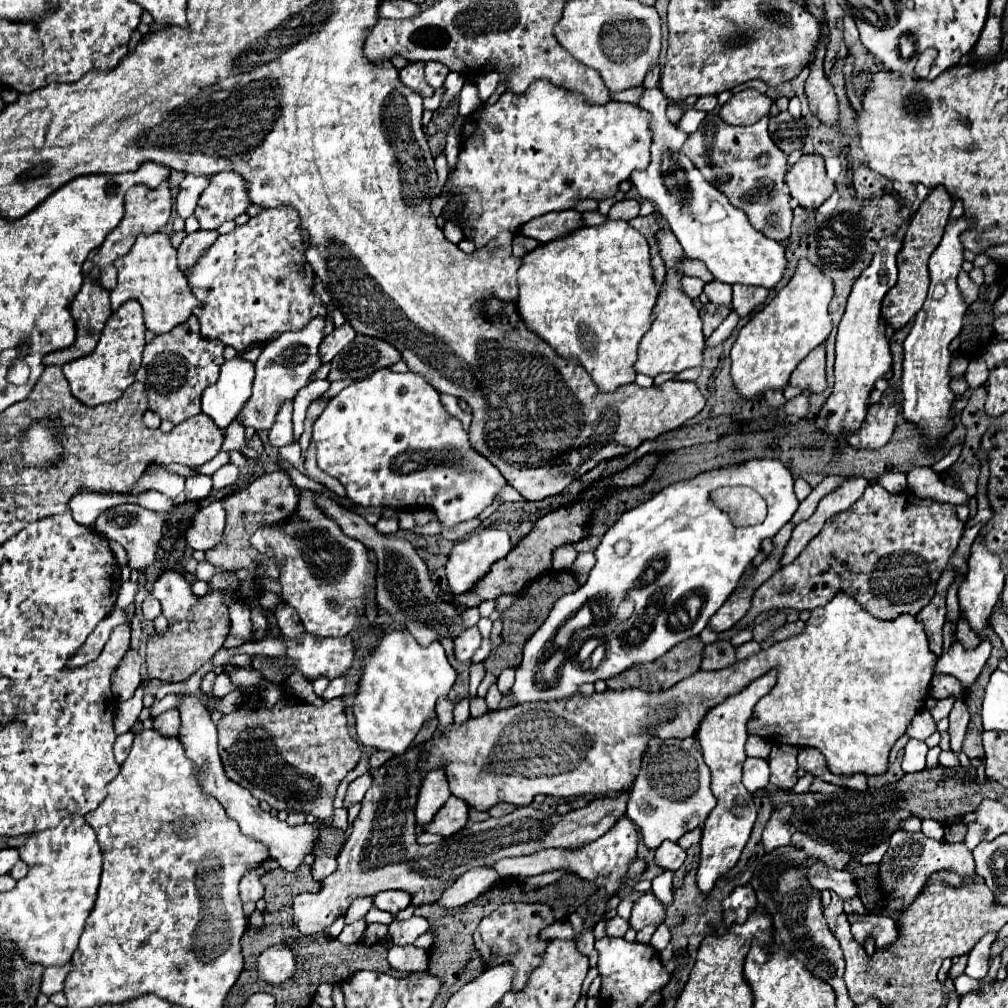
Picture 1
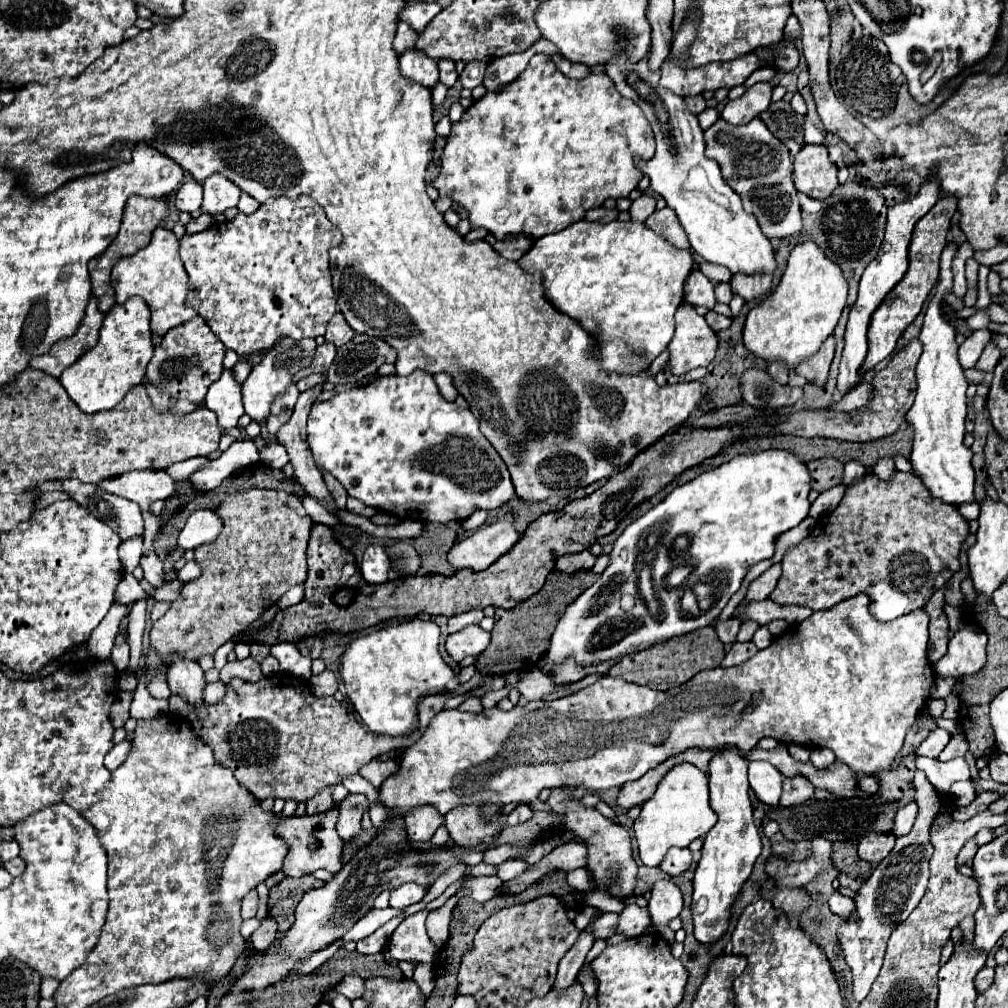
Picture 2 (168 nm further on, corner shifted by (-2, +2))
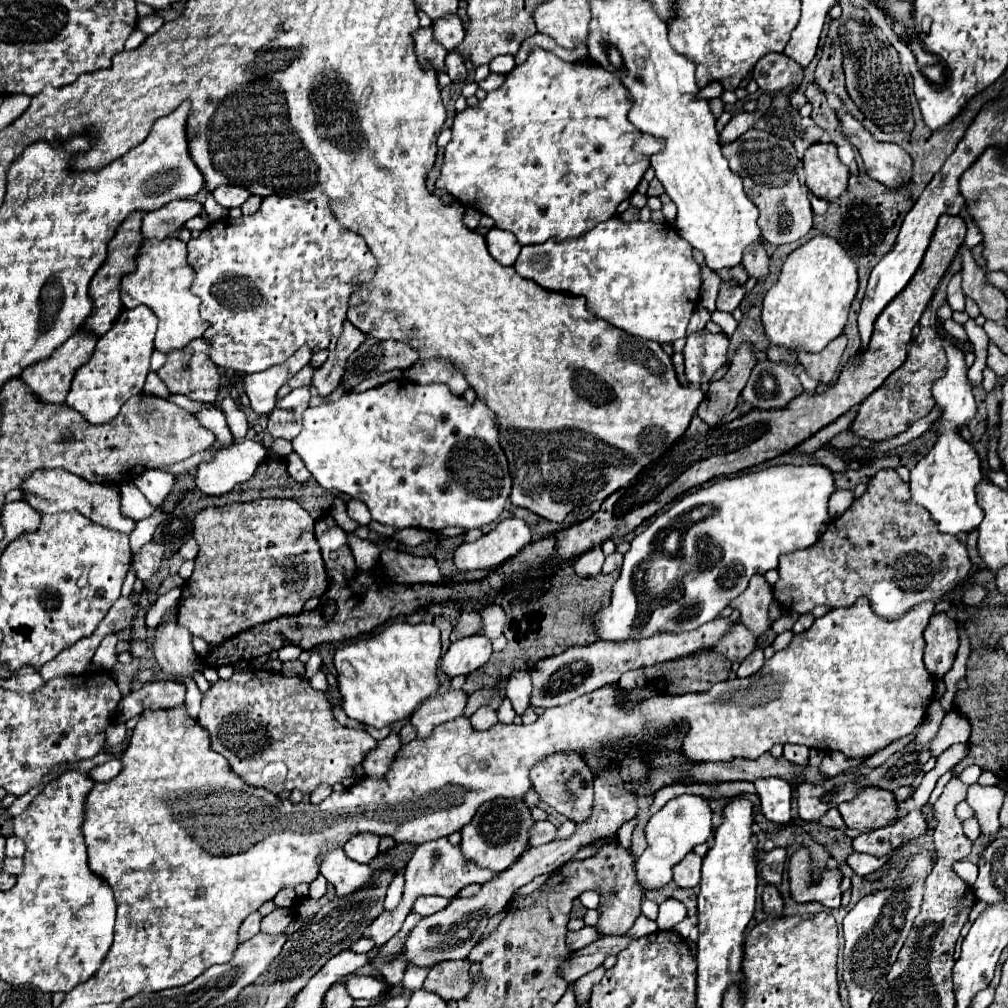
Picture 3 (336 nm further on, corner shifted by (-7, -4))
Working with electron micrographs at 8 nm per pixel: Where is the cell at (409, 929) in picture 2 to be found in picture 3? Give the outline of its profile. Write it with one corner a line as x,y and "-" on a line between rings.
408,966
406,968
406,976
402,980
402,990
410,990
416,992
422,988
422,982
426,978
426,974
430,972
430,968
418,968
418,966

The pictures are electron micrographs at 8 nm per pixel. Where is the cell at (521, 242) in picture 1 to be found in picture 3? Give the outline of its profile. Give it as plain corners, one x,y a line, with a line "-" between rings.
492,228
486,234
486,244
488,244
488,252
492,254
492,258
504,266
512,266
522,248
514,234
500,230
500,228

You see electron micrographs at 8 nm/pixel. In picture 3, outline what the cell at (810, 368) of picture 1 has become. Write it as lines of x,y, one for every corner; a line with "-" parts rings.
838,336
834,338
822,352
818,354
812,354
812,352
798,352
798,362
802,364
802,368
814,378
818,380
820,384
830,384
836,370
838,370
838,364
840,364
840,358
842,358
842,352
846,348
846,336

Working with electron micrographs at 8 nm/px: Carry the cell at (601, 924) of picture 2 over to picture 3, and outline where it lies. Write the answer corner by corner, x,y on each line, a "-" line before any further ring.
584,926
582,930
566,934
566,944
570,950
580,950
580,948
592,944
594,940
598,940
598,932
596,932
596,928
590,928
590,926

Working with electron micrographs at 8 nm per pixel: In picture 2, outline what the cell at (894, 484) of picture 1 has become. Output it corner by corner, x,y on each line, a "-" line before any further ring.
879,460
877,462
877,466
873,468
873,472
881,478
881,480
891,480
893,478
893,474
895,474
895,464
893,464
893,460

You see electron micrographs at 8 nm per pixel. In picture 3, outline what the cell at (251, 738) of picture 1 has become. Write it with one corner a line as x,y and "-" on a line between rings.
240,670
240,672
234,672
228,680
218,680
212,684
212,688
204,694
202,698
202,708
200,708
200,714
198,714
198,722
210,732
210,742
212,742
212,750
220,752
232,766
232,770
250,786
262,786
274,794
280,794
282,790
302,790
304,794
310,794
316,786
320,784
338,784
342,782
342,778
346,776
352,776
354,774
354,766
362,764
364,756
376,748
376,740
364,732
364,730
354,730
354,728
344,728
340,722
334,720
332,716
332,708
324,696
324,692
320,690
314,690
310,686
310,682
306,678
300,678
300,676
294,676
294,678
288,678
288,676
282,676
280,672
266,672
266,670

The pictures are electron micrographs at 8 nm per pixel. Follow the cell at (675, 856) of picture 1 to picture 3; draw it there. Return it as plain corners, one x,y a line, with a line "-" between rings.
694,852
686,854
686,858
674,866
674,882
680,888
694,888
700,884
700,868
702,868
702,858
696,856

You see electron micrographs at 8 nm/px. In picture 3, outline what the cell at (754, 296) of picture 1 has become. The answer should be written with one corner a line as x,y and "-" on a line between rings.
758,244
758,248
750,248
750,252
742,256
742,264
752,278
756,280
766,278
768,276
768,254
764,250
764,244

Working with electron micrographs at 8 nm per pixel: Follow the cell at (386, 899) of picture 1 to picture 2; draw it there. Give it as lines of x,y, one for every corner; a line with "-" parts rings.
405,884
405,886
399,886
397,890
391,892
389,904
393,908
407,908
407,906
423,900
423,896
425,896
425,888
421,888
417,884

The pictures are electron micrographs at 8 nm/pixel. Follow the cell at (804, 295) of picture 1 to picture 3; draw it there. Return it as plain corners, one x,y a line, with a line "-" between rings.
820,234
788,254
778,282
766,292
762,322
772,344
820,352
846,326
850,304
858,292
858,268
832,236

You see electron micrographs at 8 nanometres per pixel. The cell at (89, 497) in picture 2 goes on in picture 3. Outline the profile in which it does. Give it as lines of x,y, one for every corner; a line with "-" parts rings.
62,468
56,470
36,470
28,476
28,480
22,480
20,484
22,490
22,500
34,506
40,514
54,514
62,510
78,510
86,518
98,522
100,526
130,534
134,530
134,520
124,518
120,514
120,492
116,486
106,486
106,484
90,484
82,480
80,476
66,472

